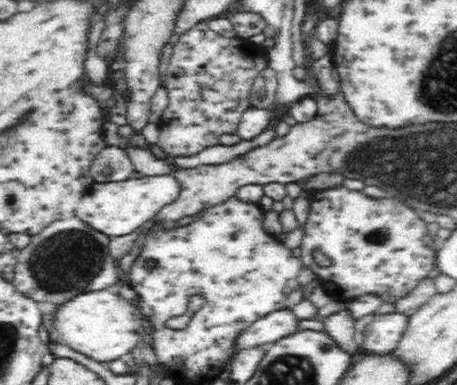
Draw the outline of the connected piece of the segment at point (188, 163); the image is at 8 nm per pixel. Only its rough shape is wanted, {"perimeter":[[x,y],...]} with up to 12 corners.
{"perimeter":[[267,128],[255,140],[217,144],[193,156],[174,156],[181,169],[219,165],[267,144],[277,136]]}

